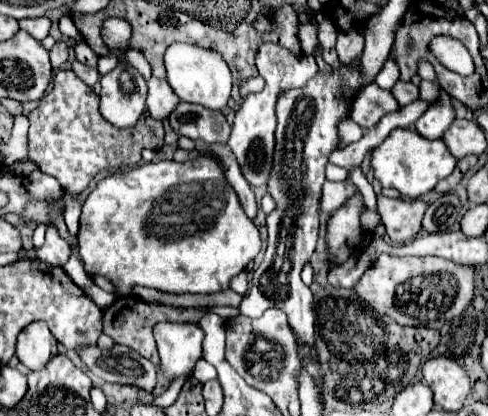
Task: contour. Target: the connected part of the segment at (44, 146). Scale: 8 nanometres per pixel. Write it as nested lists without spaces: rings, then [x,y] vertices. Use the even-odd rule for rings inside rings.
[[[59,70],[53,78],[53,88],[47,92],[39,106],[29,112],[29,160],[33,160],[41,172],[53,174],[63,190],[79,194],[81,190],[87,188],[91,178],[107,168],[133,168],[141,162],[141,150],[151,148],[159,150],[163,146],[163,124],[151,118],[149,112],[143,112],[139,118],[141,130],[137,128],[115,128],[111,126],[101,114],[99,114],[99,96],[89,88],[85,82],[81,82],[73,70]]]

